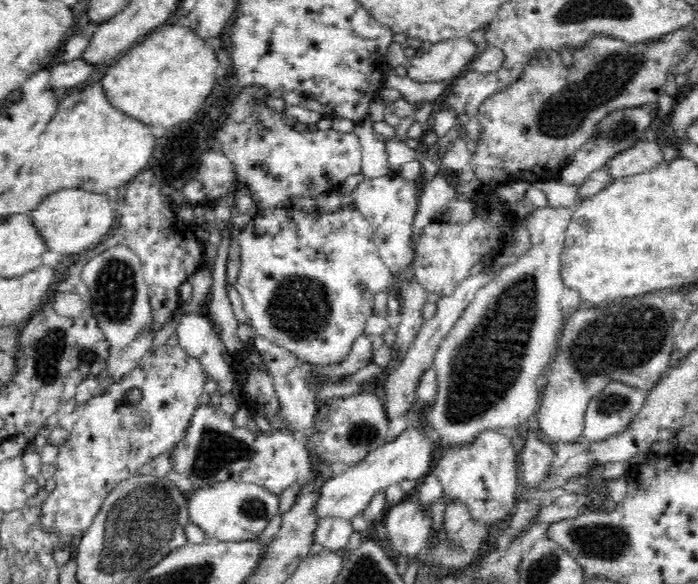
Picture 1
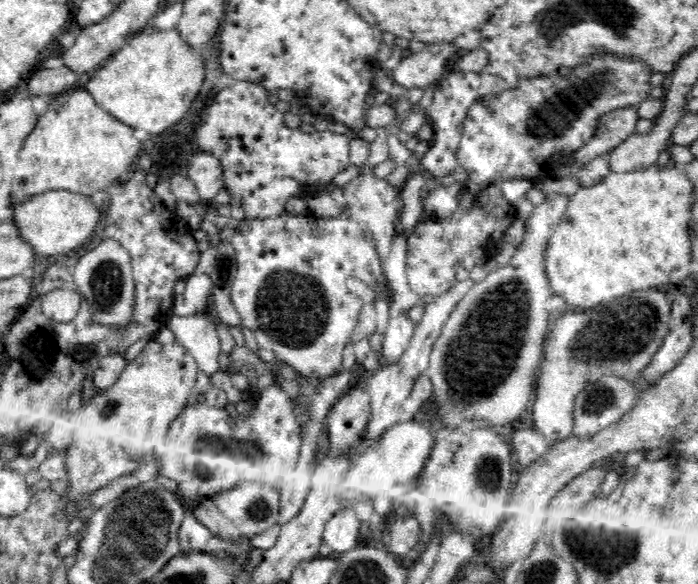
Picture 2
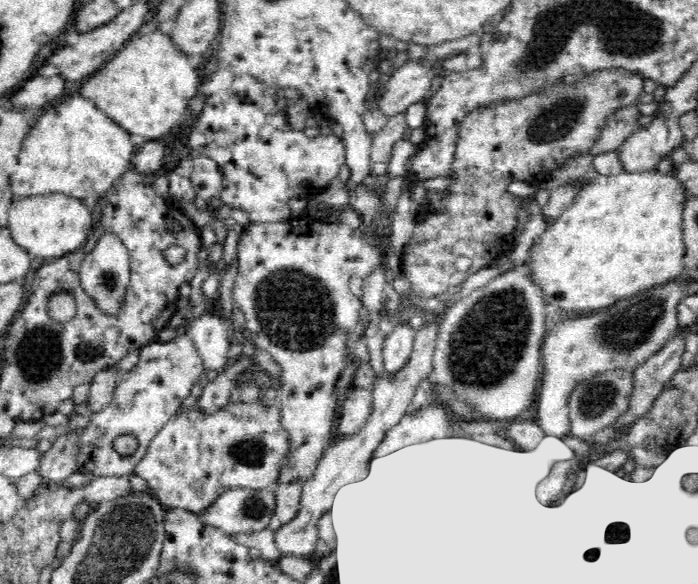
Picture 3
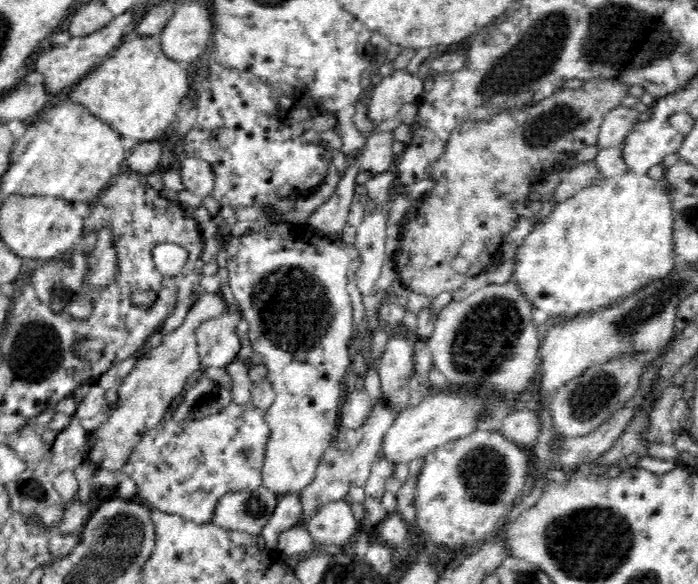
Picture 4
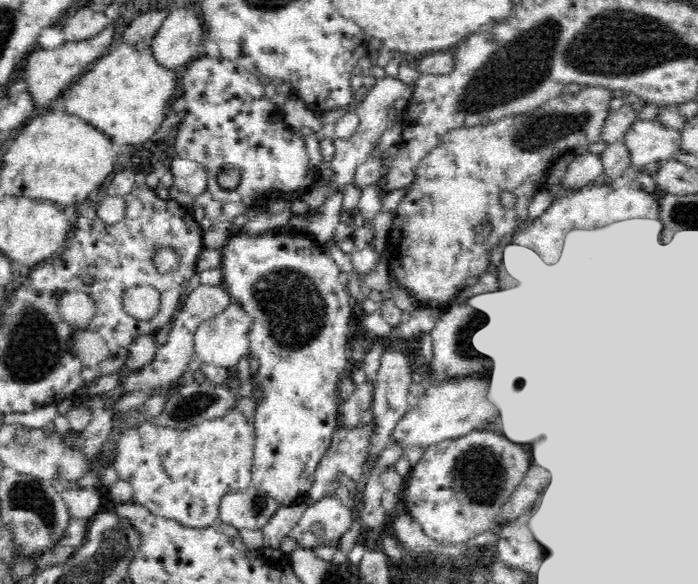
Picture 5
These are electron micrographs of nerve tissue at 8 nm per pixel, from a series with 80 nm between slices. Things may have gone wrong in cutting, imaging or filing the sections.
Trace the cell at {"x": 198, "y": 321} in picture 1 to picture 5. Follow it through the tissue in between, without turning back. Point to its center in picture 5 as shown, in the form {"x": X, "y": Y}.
{"x": 221, "y": 341}

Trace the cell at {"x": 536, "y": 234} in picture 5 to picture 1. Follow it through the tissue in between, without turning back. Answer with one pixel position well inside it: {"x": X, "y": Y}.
{"x": 647, "y": 233}

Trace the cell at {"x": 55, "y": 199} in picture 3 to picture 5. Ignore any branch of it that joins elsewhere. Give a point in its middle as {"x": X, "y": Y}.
{"x": 26, "y": 231}

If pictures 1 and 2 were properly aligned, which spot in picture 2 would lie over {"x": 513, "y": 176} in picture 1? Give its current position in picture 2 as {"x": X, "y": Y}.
{"x": 508, "y": 175}

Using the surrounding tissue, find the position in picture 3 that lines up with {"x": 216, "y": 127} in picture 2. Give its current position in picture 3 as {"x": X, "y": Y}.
{"x": 221, "y": 128}

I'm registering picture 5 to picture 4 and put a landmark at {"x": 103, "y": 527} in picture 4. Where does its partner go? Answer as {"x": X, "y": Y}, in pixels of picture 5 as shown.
{"x": 103, "y": 527}

